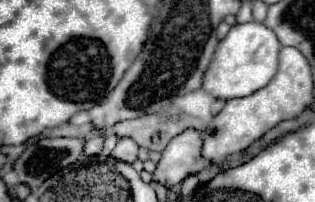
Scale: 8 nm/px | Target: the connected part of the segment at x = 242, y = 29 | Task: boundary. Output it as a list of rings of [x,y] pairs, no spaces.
[[[249,21],[249,23],[233,25],[227,37],[215,49],[215,57],[203,77],[203,89],[223,101],[231,97],[245,97],[247,93],[255,93],[255,89],[267,85],[267,81],[271,81],[271,77],[277,73],[279,49],[281,43],[275,31],[265,27],[263,23]]]

